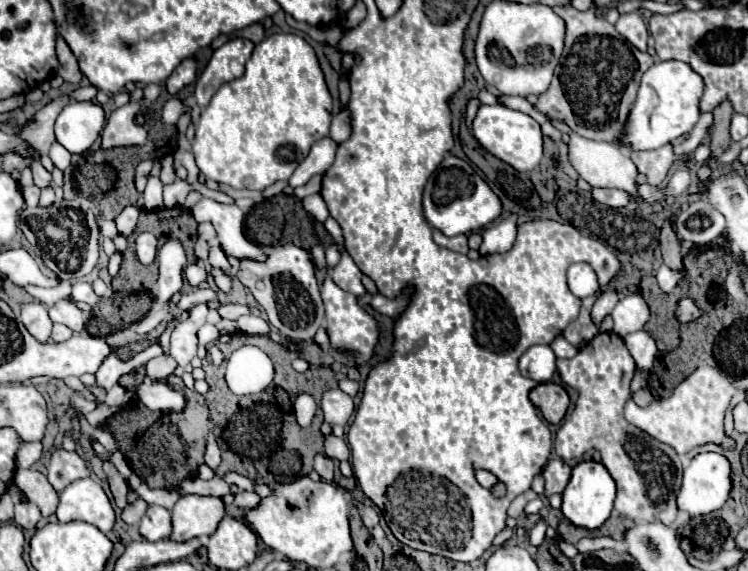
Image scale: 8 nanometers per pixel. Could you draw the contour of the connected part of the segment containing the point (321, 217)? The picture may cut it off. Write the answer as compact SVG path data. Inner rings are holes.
M320 193L304 198L302 204L311 216L321 223L324 223L329 217L329 211Z

